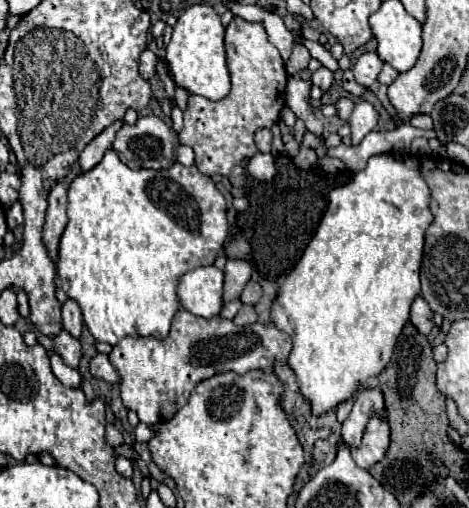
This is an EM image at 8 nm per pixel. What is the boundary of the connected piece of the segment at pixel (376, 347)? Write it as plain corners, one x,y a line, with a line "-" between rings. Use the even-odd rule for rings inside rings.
396,153
374,155
368,159
368,165
354,175
354,179
350,183
340,185
328,193
328,209
326,209
326,213
316,229
316,235
312,237
310,245
306,247
302,259
296,263
296,267
290,271
290,275
282,283
280,295
272,303
272,323
280,331
290,333
290,337
292,337
292,351
290,351
288,365
296,373
300,393
304,397
308,397
308,401
312,403
312,413
322,415
328,409
342,403
344,399
352,397
362,383
366,383
370,377
376,377
388,365
392,351
394,351
394,345
396,345
396,339
408,321
410,305
412,305
414,297
420,293
420,263
422,263
422,253
424,253
424,235
426,235
426,229
430,227
432,221
434,221
434,215
430,211
430,189
428,189
426,181
422,179
420,163
418,163
418,157
414,157
414,155
404,155
400,159

